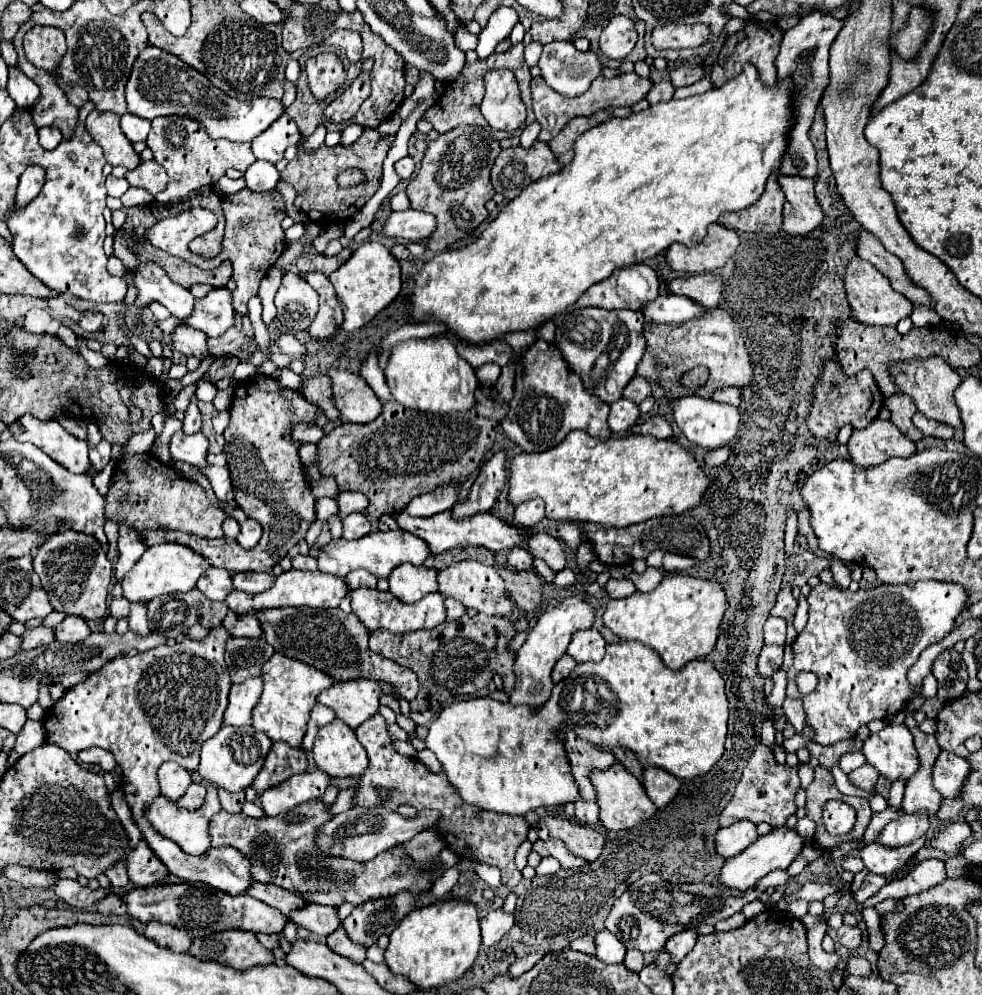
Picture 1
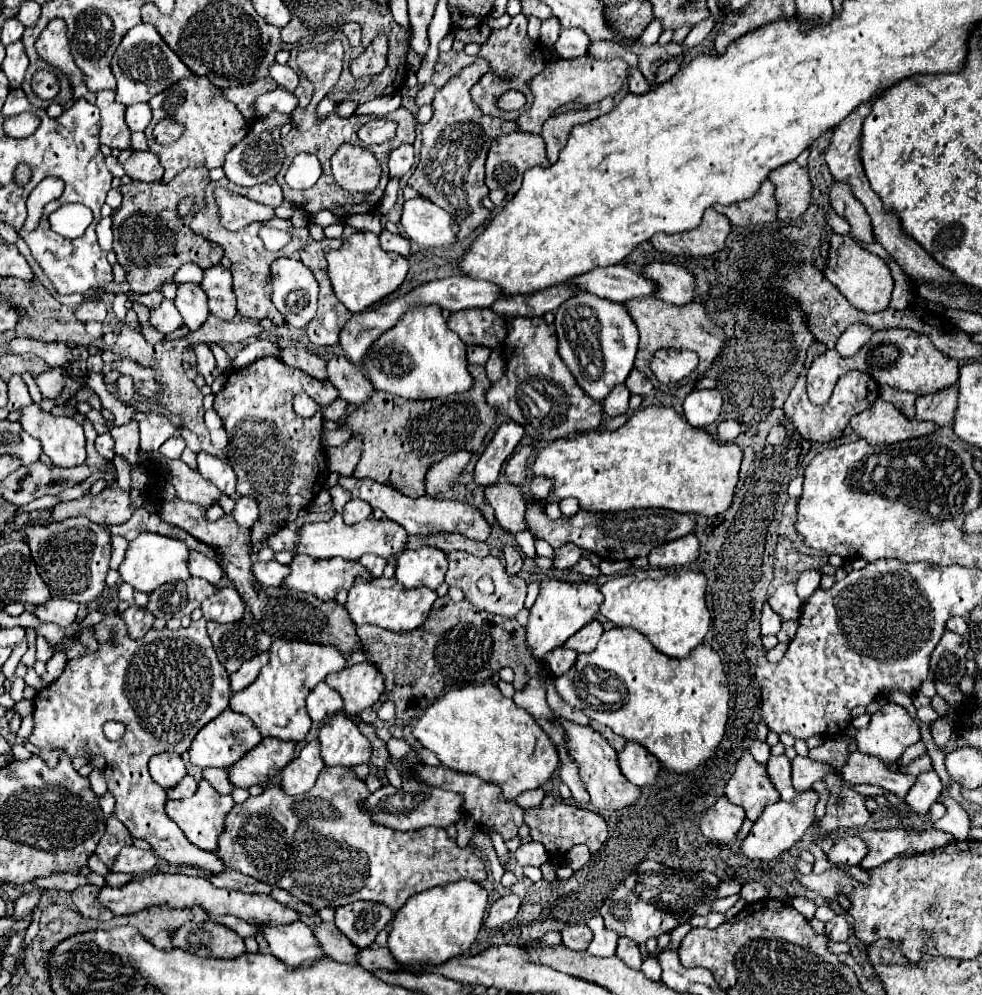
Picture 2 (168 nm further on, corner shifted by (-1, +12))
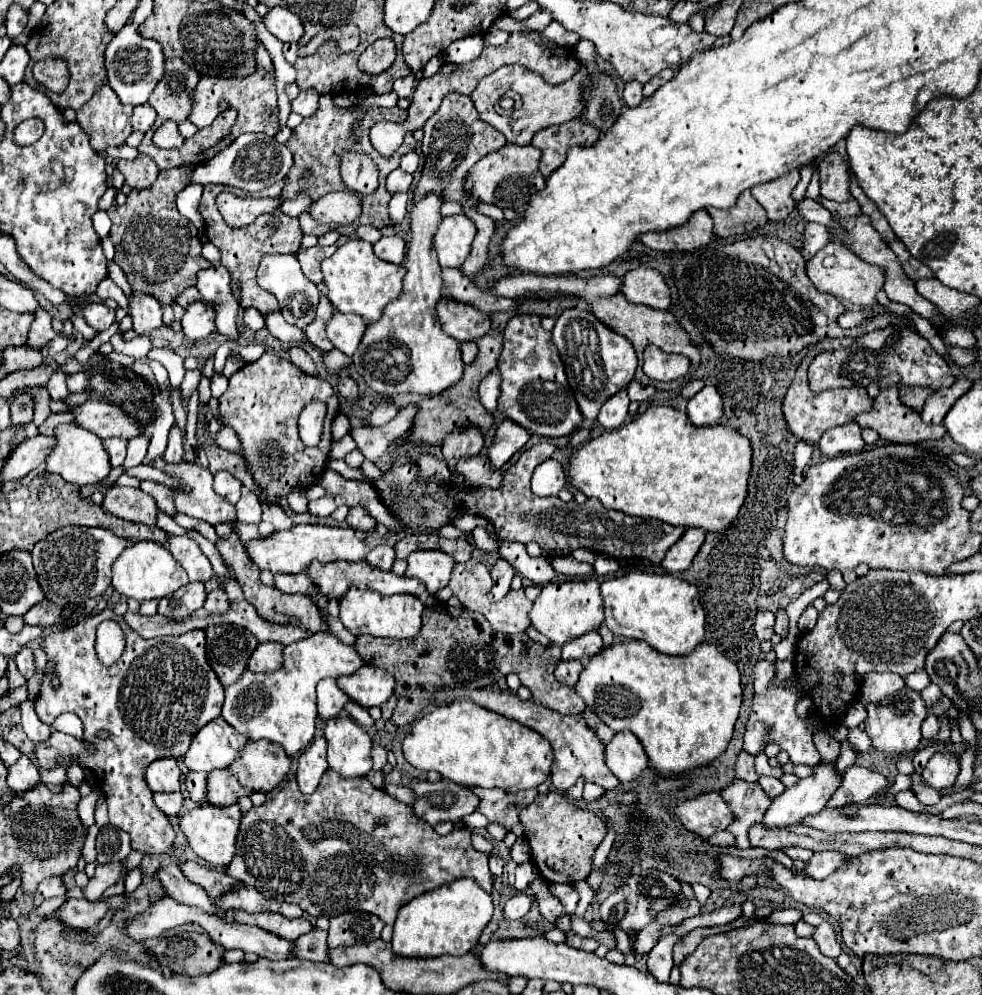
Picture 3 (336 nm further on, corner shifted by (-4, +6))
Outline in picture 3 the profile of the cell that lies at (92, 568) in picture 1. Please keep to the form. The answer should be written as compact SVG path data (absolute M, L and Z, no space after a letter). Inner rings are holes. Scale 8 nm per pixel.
M58 528L30 550L38 582L48 600L58 606L82 604L88 598L104 594L112 580L112 564L124 552L126 540L104 528Z

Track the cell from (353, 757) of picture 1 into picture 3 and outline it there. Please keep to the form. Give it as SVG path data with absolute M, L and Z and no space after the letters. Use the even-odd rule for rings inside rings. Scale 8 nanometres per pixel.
M336 716L326 722L324 736L328 740L328 764L332 770L344 778L366 776L372 770L372 740L350 716Z

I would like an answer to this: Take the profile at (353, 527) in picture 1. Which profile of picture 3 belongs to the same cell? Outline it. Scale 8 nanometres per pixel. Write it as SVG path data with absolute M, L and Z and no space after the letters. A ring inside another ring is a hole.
M350 508L348 516L346 516L346 524L350 528L362 530L362 532L374 530L374 526L376 526L374 518L370 518L370 514L366 514L366 510L362 510L362 508Z

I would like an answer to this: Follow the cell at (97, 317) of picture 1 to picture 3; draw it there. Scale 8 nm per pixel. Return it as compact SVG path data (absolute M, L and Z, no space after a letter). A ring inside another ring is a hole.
M88 304L88 306L84 306L82 308L82 316L84 316L84 320L94 328L94 330L98 330L98 332L104 332L104 330L108 330L112 324L114 324L114 312L110 310L110 308L106 308L106 306L102 306L102 304Z

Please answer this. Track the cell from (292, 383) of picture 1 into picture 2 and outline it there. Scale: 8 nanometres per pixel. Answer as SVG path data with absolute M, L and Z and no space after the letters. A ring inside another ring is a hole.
M255 340L255 342L247 344L233 358L233 368L245 368L245 366L249 366L251 362L255 362L255 360L259 360L263 356L275 356L275 358L279 358L277 344L269 342L269 340Z

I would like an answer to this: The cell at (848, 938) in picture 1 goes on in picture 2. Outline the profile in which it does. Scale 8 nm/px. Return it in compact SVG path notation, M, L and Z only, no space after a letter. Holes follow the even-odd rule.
M839 914L839 916L835 916L833 920L829 920L829 922L825 924L825 934L827 934L827 938L833 940L833 942L845 942L847 936L849 936L849 924L847 924L845 916Z

